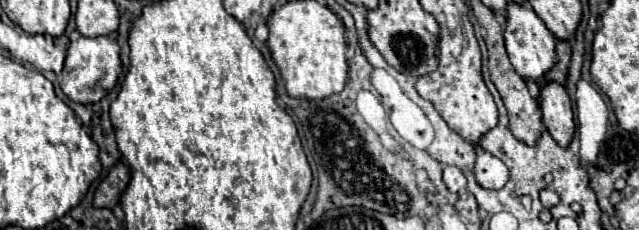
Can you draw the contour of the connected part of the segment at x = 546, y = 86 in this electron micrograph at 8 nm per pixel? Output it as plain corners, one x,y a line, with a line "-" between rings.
541,81
539,89
539,109
543,115
543,125
561,147
567,147
575,133
571,99
565,87
555,81

